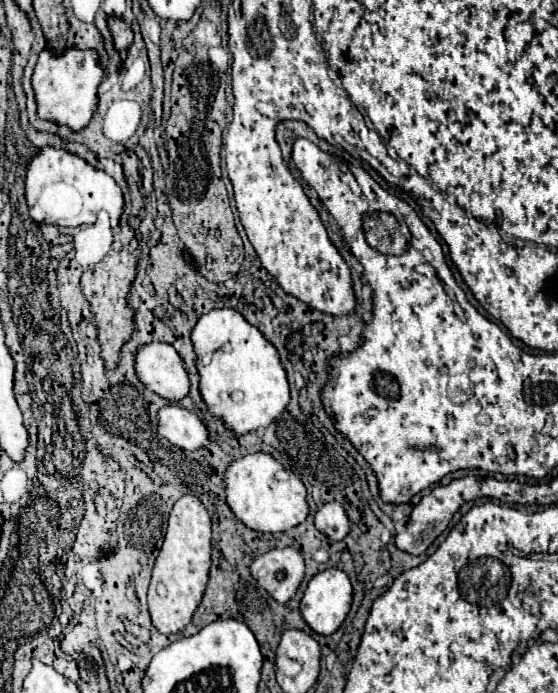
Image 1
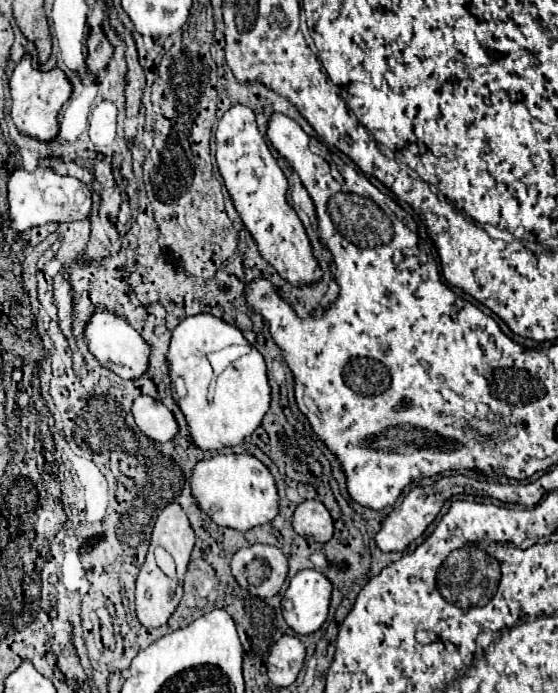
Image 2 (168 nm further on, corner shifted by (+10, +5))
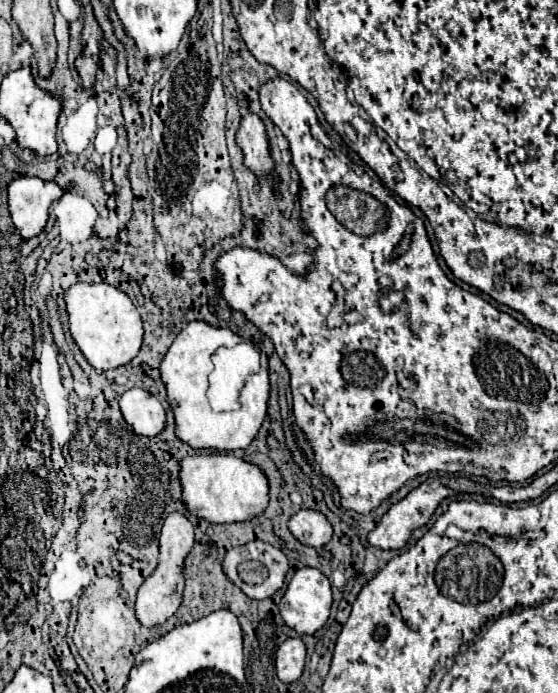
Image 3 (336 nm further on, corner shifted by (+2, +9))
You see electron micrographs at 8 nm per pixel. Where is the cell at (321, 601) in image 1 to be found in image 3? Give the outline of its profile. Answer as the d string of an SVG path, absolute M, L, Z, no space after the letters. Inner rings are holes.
M305 566L305 568L299 568L295 572L293 580L289 582L289 586L285 590L285 596L279 604L279 610L281 610L281 616L283 616L285 624L289 628L293 628L297 634L315 634L329 620L331 604L333 604L333 596L331 596L329 578L323 572L319 572L317 568Z

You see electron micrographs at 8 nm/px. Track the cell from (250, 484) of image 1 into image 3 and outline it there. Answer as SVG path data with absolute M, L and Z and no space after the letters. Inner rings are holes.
M201 454L181 462L183 502L203 520L213 524L247 522L261 516L269 504L269 480L261 466L233 454Z

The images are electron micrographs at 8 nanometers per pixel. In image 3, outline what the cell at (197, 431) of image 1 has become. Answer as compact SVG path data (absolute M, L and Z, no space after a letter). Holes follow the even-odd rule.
M131 388L121 396L121 412L133 432L141 436L157 436L165 430L167 414L157 396L143 388Z

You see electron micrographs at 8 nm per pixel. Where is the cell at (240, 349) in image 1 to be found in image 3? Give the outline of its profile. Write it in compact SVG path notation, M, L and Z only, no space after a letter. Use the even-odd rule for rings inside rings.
M193 320L183 328L175 342L171 344L169 352L165 354L165 360L161 362L161 378L167 386L167 396L177 408L175 422L177 422L177 438L189 444L191 448L207 448L217 452L229 452L229 450L243 450L251 444L251 440L257 436L265 416L267 416L267 402L269 402L269 368L267 368L267 356L261 354L261 368L253 374L249 374L249 382L241 392L241 408L235 412L213 412L207 400L207 378L213 372L211 354L221 346L235 346L243 338L229 328L215 328L203 320Z

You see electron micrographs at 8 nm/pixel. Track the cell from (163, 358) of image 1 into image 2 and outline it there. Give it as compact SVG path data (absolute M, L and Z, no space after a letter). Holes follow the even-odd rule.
M99 306L93 310L93 314L85 322L83 340L89 348L89 352L97 358L97 362L101 366L105 366L107 370L115 372L117 376L121 376L125 380L141 376L149 366L149 344L141 338L141 334L137 330L133 330L127 324L125 318L121 318L117 312L109 310L109 308Z

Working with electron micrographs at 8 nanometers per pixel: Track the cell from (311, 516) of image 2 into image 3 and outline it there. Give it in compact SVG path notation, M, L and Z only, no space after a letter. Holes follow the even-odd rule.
M301 508L291 516L289 530L299 542L313 548L325 546L333 536L333 526L329 524L327 516L309 508Z

